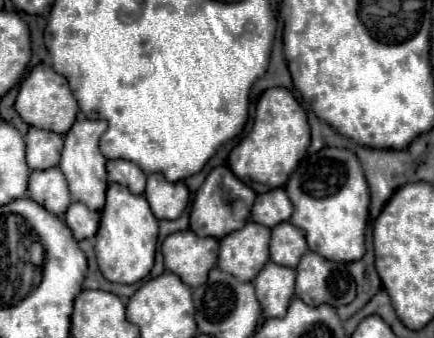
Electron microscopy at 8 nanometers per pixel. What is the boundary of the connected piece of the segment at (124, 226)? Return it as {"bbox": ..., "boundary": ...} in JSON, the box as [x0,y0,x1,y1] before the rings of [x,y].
{"bbox":[96,183,158,283],"boundary":[[[112,183],[106,193],[100,229],[96,233],[96,257],[102,275],[114,283],[138,283],[154,267],[158,219],[152,215],[144,195],[134,195],[124,185]]]}

